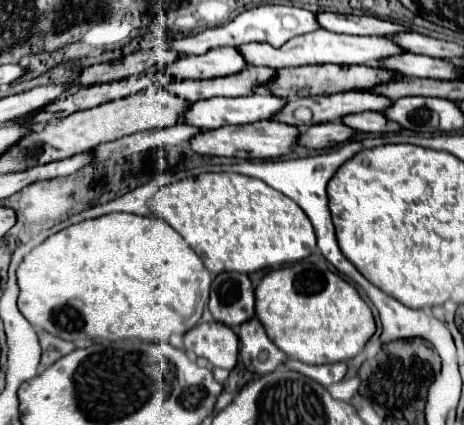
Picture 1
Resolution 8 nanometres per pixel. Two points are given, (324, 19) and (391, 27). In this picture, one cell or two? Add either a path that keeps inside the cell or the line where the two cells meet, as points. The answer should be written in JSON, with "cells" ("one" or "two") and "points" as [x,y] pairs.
{"cells":"one","points":[[369,28]]}

